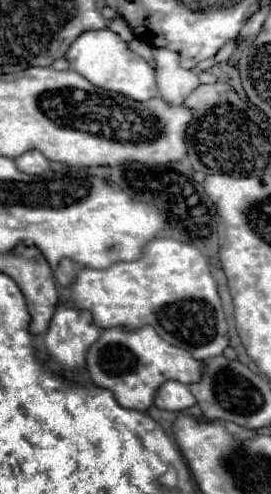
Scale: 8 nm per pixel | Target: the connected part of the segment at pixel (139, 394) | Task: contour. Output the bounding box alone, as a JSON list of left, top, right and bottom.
[86,327,202,411]

